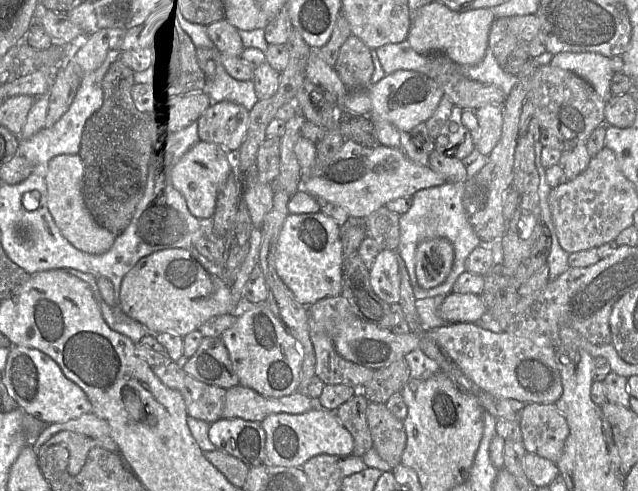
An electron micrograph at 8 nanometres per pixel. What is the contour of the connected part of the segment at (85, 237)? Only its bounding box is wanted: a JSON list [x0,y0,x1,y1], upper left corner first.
[46,154,114,254]

